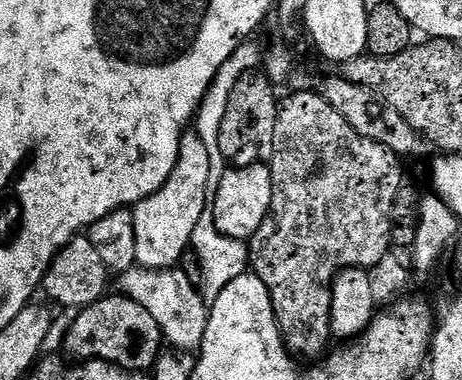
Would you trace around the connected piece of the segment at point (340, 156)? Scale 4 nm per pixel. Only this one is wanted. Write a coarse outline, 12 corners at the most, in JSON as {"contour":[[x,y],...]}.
{"contour":[[322,94],[283,99],[249,240],[292,356],[331,285],[389,252],[400,156]]}

